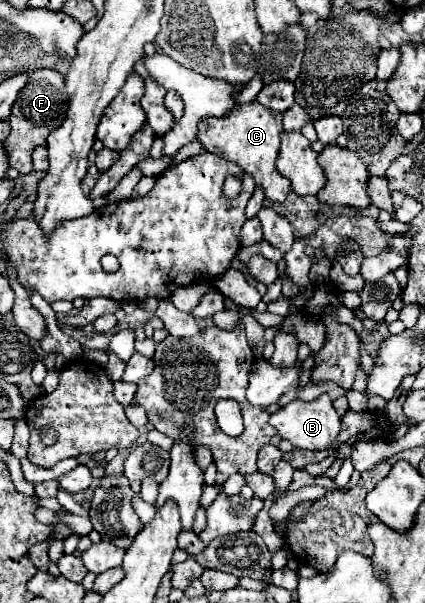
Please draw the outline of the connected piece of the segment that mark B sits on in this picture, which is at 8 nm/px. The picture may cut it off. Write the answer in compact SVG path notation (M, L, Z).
M321 394L319 398L315 398L311 402L303 402L303 400L289 402L287 406L283 406L275 414L271 414L269 424L277 428L281 438L285 438L293 446L305 448L305 450L325 450L329 444L333 444L333 440L337 438L337 434L341 430L341 418L333 408L333 400L325 394Z

